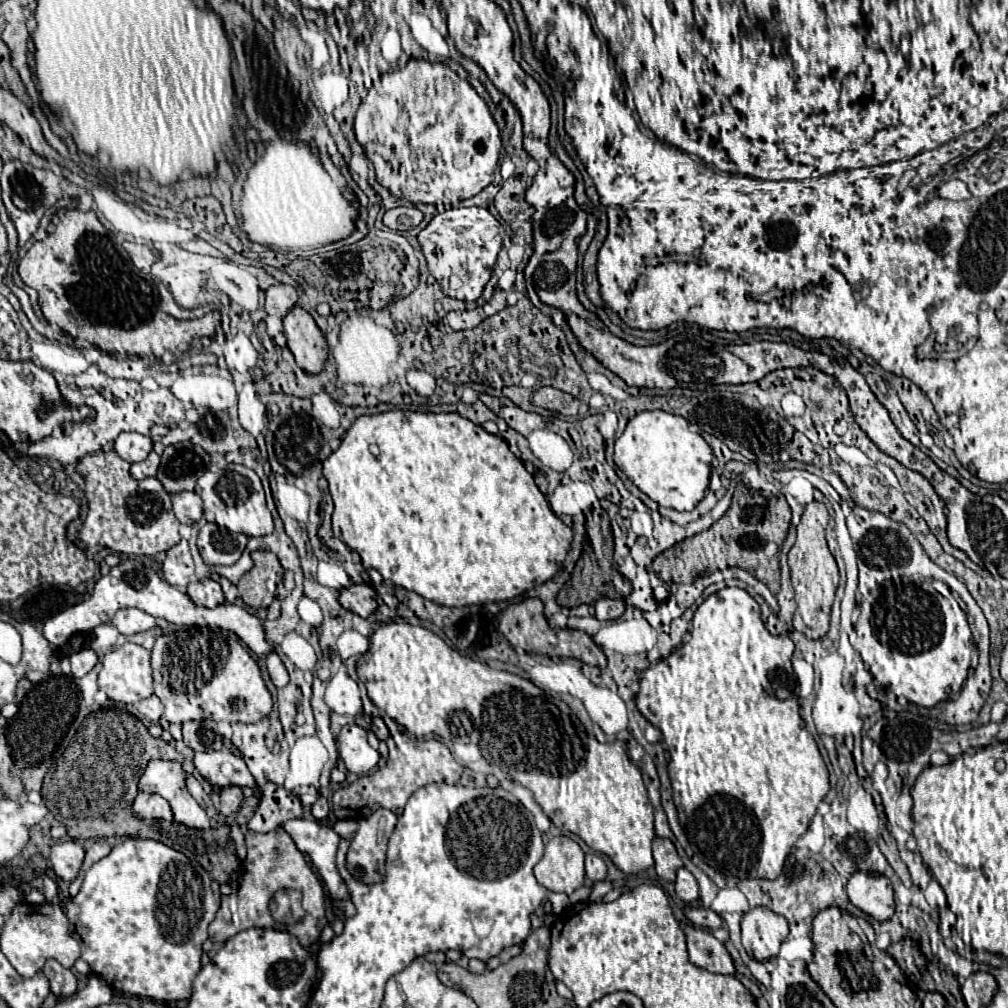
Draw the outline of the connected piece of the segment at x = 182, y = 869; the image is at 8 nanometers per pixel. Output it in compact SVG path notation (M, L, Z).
M124 839L98 863L94 863L82 881L78 895L66 903L72 933L82 947L82 959L94 975L110 987L154 1001L180 1001L192 995L192 981L200 971L202 943L208 939L208 925L218 911L218 897L210 889L212 879L198 861L152 839Z

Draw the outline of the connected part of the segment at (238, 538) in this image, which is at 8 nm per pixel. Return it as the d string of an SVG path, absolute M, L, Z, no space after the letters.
M206 523L198 535L198 549L206 565L232 565L240 559L246 541L242 533L222 533L216 523Z

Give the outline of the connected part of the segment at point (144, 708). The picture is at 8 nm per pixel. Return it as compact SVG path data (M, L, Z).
M152 695L152 697L142 699L142 701L138 703L138 711L142 713L142 717L144 717L146 721L156 723L156 721L162 717L162 713L164 713L164 705L162 705L162 701L160 701L156 695Z

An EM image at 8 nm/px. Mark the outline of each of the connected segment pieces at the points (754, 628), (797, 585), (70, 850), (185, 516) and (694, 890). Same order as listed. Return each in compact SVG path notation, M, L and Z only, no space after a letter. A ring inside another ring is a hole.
M724 587L704 599L704 603L696 609L694 619L692 619L692 633L690 639L672 651L668 659L662 659L660 663L648 667L644 671L644 677L640 681L640 691L636 695L636 705L638 711L646 717L648 723L658 727L662 731L666 751L670 753L670 763L668 763L668 773L672 781L672 797L674 803L680 811L682 817L682 827L684 833L690 841L690 847L694 853L720 871L726 877L738 877L738 879L774 879L778 873L782 873L782 865L796 845L798 837L806 833L812 817L816 815L816 809L820 801L826 797L830 791L830 779L828 779L828 769L826 763L818 751L818 745L814 737L808 737L808 731L804 727L804 719L800 717L800 705L798 705L798 679L794 675L790 657L794 653L794 643L788 637L774 637L768 633L760 619L760 607L758 603L740 587Z
M810 503L806 505L806 511L802 513L802 521L798 523L798 537L794 547L788 553L788 565L792 573L792 585L796 593L796 603L798 611L802 613L802 619L806 623L804 635L810 639L820 639L828 633L830 625L830 607L834 601L834 593L840 581L836 561L826 545L824 537L824 523L829 521L828 509L824 503Z
M60 841L50 849L50 863L62 881L74 881L84 859L84 849L76 841Z
M182 491L172 495L172 509L180 523L192 525L202 517L202 499L196 493Z
M684 867L677 871L675 893L684 903L692 903L698 899L698 881Z

